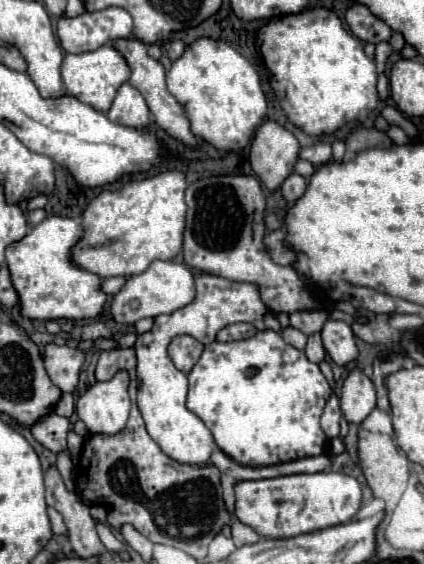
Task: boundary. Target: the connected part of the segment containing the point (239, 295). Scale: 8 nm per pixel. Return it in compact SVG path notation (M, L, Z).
M208 272L194 274L196 282L196 296L186 306L172 314L164 314L154 318L154 326L150 332L142 334L136 344L136 374L138 374L138 408L146 422L148 434L156 440L156 444L176 462L204 466L210 460L214 450L214 438L204 422L186 408L186 392L188 392L188 378L186 374L178 372L170 360L168 346L172 338L188 334L192 338L200 338L200 342L214 342L214 336L220 328L236 322L250 322L258 330L274 330L280 332L280 322L276 316L270 316L270 310L260 300L260 288L256 284L246 282L232 282Z

